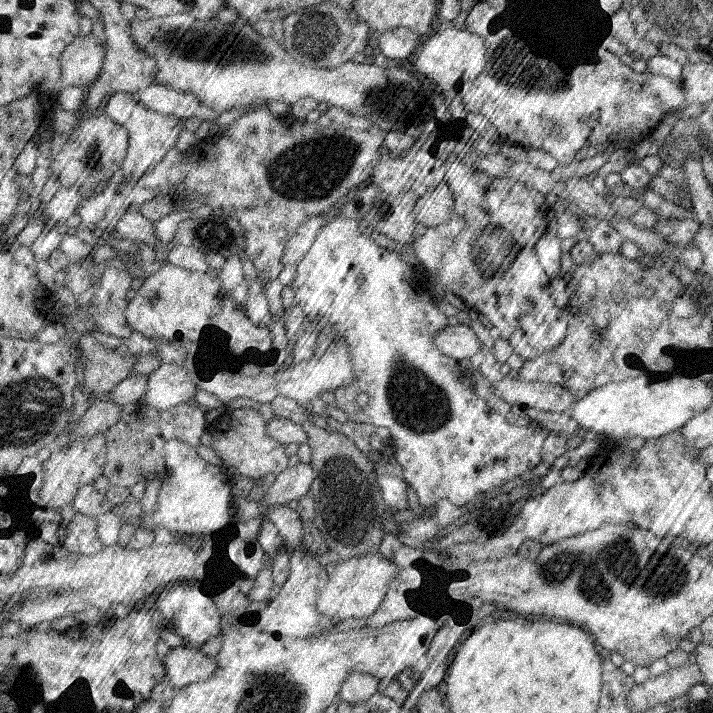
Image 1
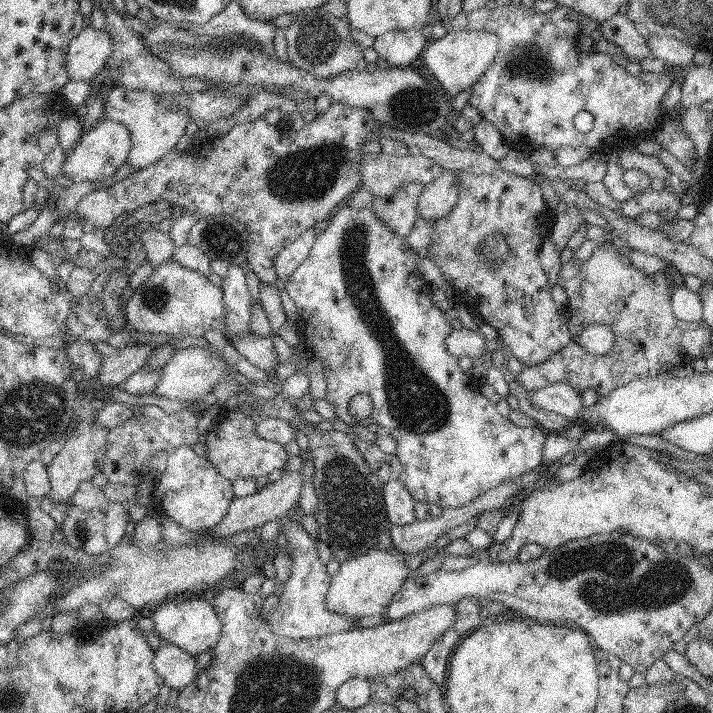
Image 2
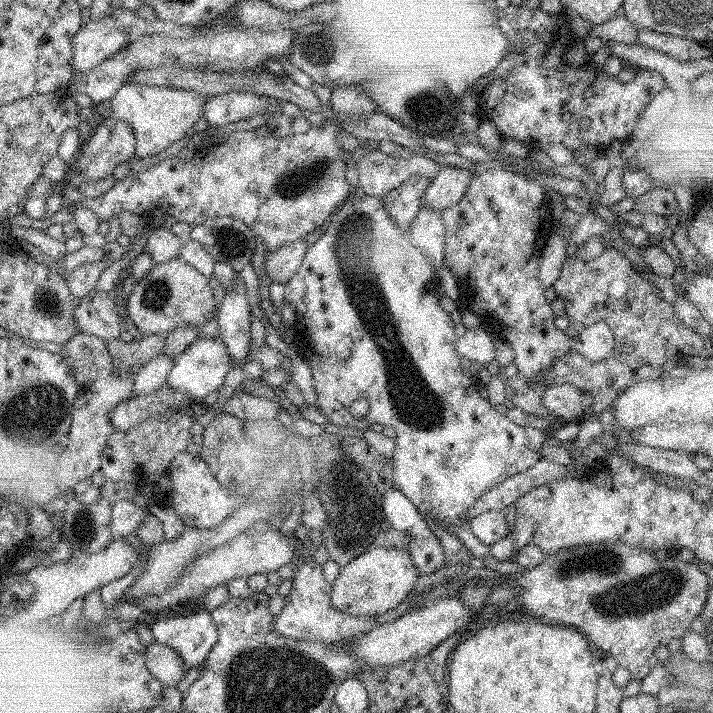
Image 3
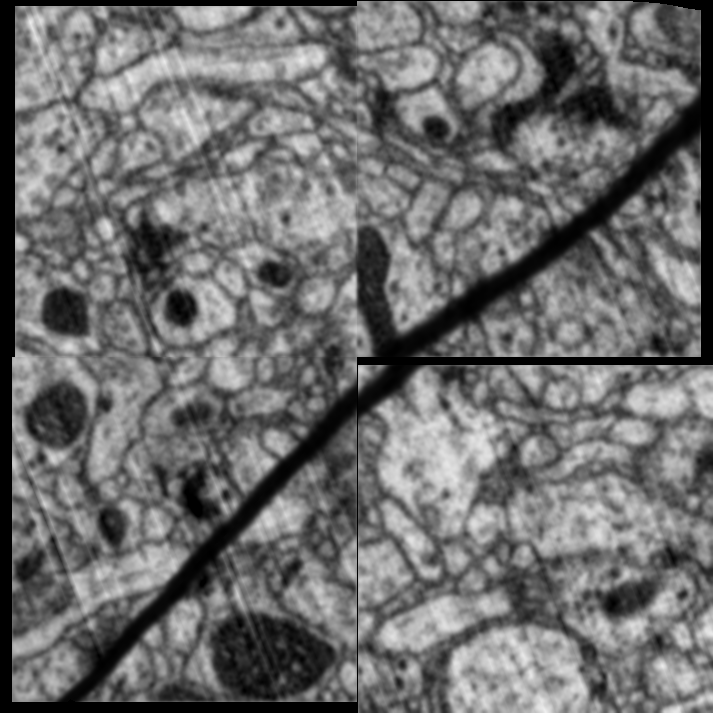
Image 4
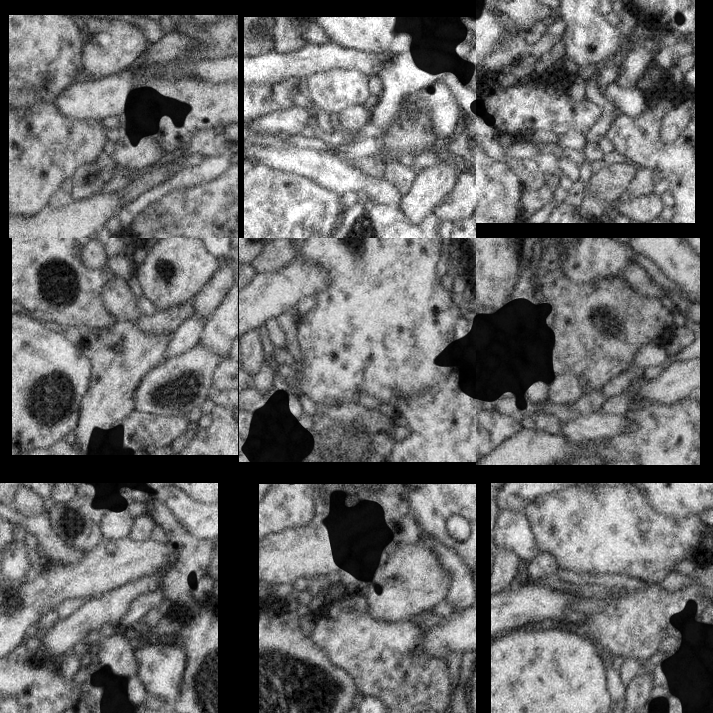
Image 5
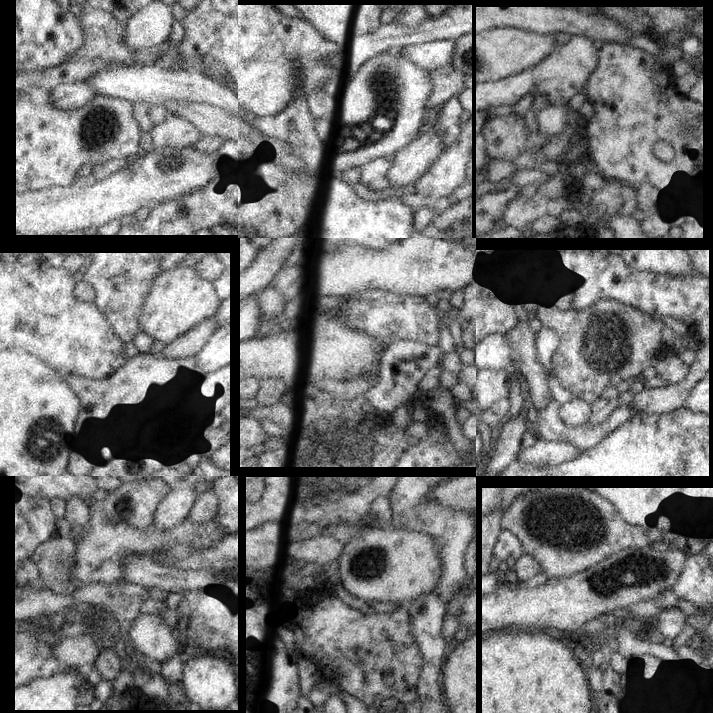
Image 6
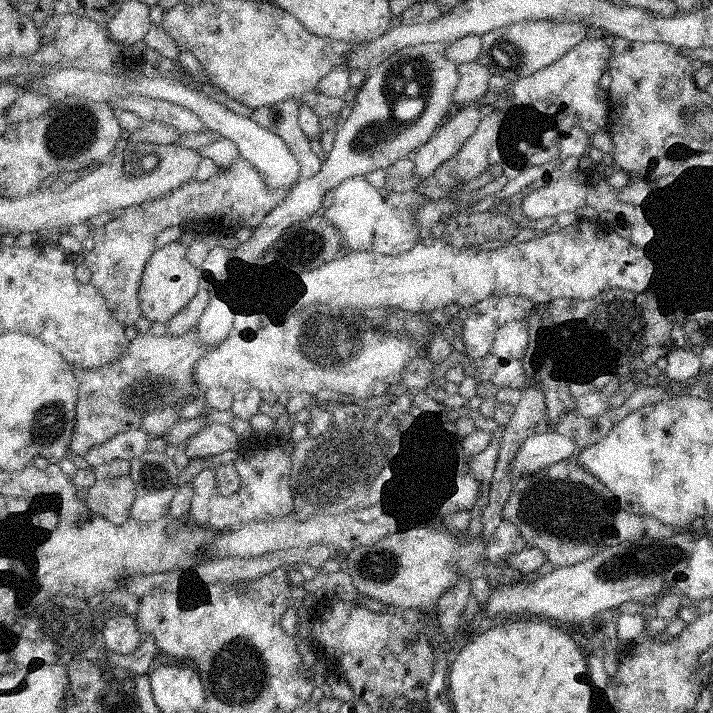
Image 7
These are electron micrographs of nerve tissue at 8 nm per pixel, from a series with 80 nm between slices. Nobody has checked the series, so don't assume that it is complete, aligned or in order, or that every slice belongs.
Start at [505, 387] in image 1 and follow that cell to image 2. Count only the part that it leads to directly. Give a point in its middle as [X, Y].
[558, 398]

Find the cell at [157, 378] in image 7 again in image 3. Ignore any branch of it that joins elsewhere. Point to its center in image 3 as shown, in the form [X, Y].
[101, 389]

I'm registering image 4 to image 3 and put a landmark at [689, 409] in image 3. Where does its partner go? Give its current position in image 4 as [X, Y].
[682, 408]

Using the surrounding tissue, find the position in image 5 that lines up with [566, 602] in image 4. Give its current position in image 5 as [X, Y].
[587, 609]

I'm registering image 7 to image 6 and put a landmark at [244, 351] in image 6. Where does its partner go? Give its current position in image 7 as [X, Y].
[219, 355]

